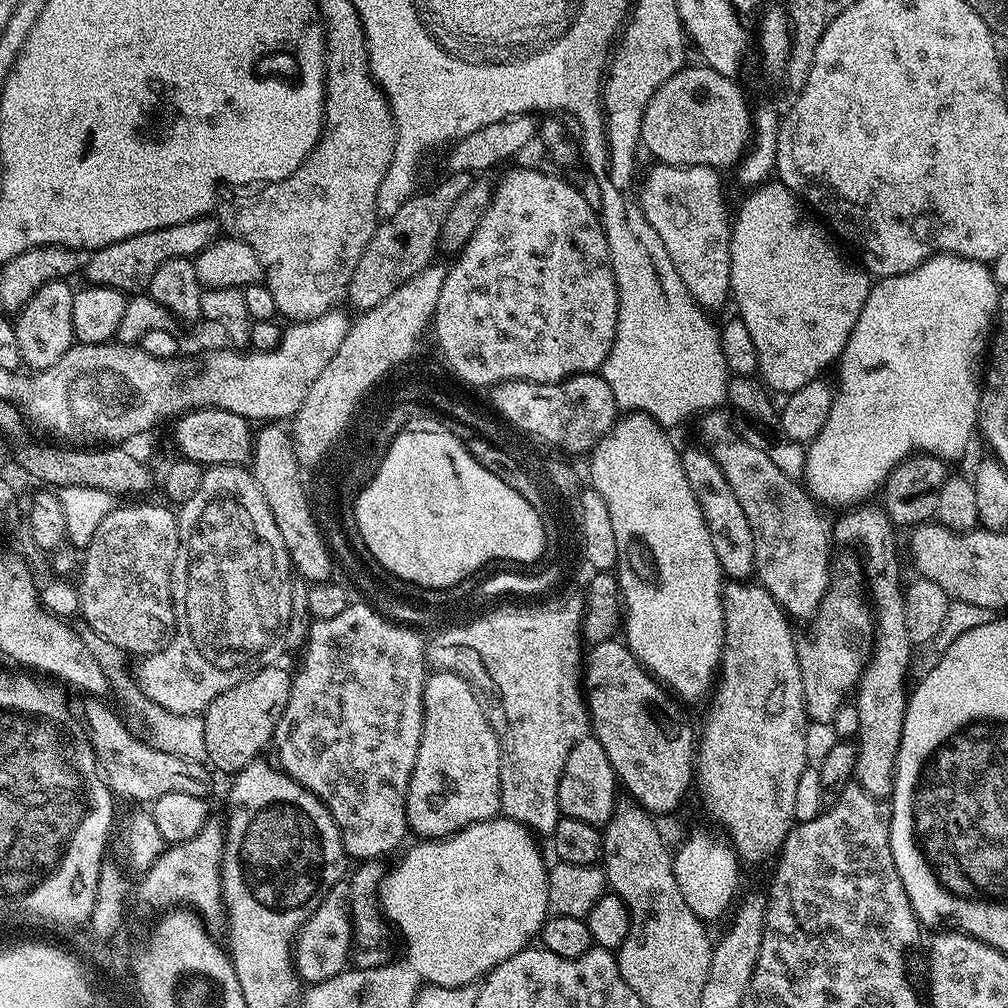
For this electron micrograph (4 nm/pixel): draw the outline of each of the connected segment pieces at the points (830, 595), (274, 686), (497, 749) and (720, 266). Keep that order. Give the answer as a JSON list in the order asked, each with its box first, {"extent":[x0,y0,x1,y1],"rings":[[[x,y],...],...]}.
[{"extent":[796,560,874,722],"rings":[[[852,560],[846,561],[844,572],[831,577],[828,592],[822,598],[820,609],[812,617],[810,627],[812,640],[801,639],[796,646],[798,666],[802,670],[804,707],[813,721],[830,722],[859,685],[860,675],[864,673],[872,654],[874,617],[871,607],[866,606],[857,561],[856,564]]]},{"extent":[203,667,292,774],"rings":[[[280,667],[260,668],[251,676],[245,676],[238,686],[230,686],[230,690],[218,694],[203,712],[206,760],[213,769],[221,768],[227,774],[235,774],[271,745],[274,726],[278,718],[282,718],[282,710],[286,710],[292,685],[289,669]]]},{"extent":[404,672,502,838],"rings":[[[436,672],[427,677],[424,682],[424,718],[420,726],[420,741],[416,751],[416,761],[410,774],[408,783],[408,793],[404,803],[404,812],[408,816],[409,829],[420,838],[443,838],[452,835],[454,832],[460,832],[467,824],[477,824],[483,820],[493,819],[500,812],[500,754],[502,751],[501,737],[496,737],[496,732],[492,729],[492,724],[488,721],[488,716],[484,713],[484,708],[480,705],[478,697],[472,693],[472,688],[456,672]]]},{"extent":[638,163,732,310],"rings":[[[657,163],[644,176],[644,185],[639,185],[638,199],[642,214],[646,214],[646,222],[658,230],[662,242],[666,246],[666,254],[674,262],[686,290],[696,303],[705,310],[720,308],[729,303],[732,290],[732,225],[730,223],[730,208],[724,197],[724,184],[720,181],[721,173],[707,164],[675,164]]]}]

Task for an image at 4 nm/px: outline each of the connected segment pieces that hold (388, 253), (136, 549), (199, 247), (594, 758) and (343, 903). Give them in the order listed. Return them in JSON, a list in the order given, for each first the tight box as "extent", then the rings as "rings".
[{"extent":[346,172,474,310],"rings":[[[458,172],[447,177],[433,192],[421,191],[414,194],[401,208],[390,214],[390,218],[380,220],[376,225],[370,242],[362,250],[362,258],[358,258],[358,266],[354,266],[354,274],[346,289],[346,300],[356,307],[356,310],[367,310],[378,306],[398,286],[402,286],[414,274],[433,263],[435,252],[438,252],[440,227],[450,212],[450,206],[470,186],[474,176],[470,172]]]},{"extent":[78,502,178,654],"rings":[[[128,502],[123,506],[113,508],[110,514],[106,514],[106,518],[102,518],[102,526],[98,526],[98,530],[94,530],[92,536],[87,537],[86,544],[88,549],[82,552],[82,567],[79,569],[78,587],[80,589],[80,611],[79,615],[84,618],[108,642],[112,642],[114,646],[121,647],[127,654],[151,654],[159,652],[161,648],[165,648],[173,638],[176,631],[176,615],[174,614],[174,606],[172,605],[172,587],[170,586],[170,578],[172,577],[172,567],[174,566],[174,558],[178,550],[178,526],[176,525],[177,513],[171,507],[163,508],[160,504],[140,504],[144,502]]]},{"extent":[82,214,221,294],"rings":[[[209,214],[194,218],[190,222],[182,222],[178,226],[166,226],[134,234],[130,238],[122,238],[117,244],[95,249],[89,255],[92,257],[83,261],[82,276],[85,276],[88,284],[106,286],[125,294],[140,294],[147,289],[150,278],[154,278],[154,270],[158,270],[162,262],[183,256],[195,258],[199,252],[206,250],[206,246],[213,244],[221,232],[219,219]]]},{"extent":[558,734,618,826],"rings":[[[591,734],[583,736],[574,746],[574,750],[570,750],[566,766],[562,770],[562,778],[558,782],[561,813],[570,818],[578,818],[578,822],[603,826],[616,811],[616,788],[618,792],[616,771],[614,766],[610,766],[610,758],[606,758],[606,750],[602,750],[602,742],[598,742]]]},{"extent":[294,883,352,985],"rings":[[[338,883],[326,894],[324,901],[314,910],[314,914],[305,924],[300,925],[300,931],[296,933],[294,941],[294,963],[297,977],[305,985],[321,984],[323,980],[334,978],[339,972],[345,971],[352,951],[352,914],[348,890],[343,883]]]}]

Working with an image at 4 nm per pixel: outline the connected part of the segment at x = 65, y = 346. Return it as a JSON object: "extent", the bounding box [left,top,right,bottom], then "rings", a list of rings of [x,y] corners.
{"extent":[15,280,76,370],"rings":[[[55,280],[38,289],[15,317],[18,350],[22,350],[24,364],[29,369],[39,370],[54,366],[76,340],[72,311],[74,310],[74,288],[68,280]]]}

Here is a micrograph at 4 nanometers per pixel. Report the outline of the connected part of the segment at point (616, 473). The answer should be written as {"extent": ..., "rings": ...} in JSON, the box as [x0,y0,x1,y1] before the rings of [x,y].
{"extent":[588,412,726,701],"rings":[[[628,412],[621,415],[612,429],[596,443],[590,453],[592,461],[588,464],[588,472],[592,475],[591,487],[606,502],[606,510],[610,510],[610,523],[614,525],[614,538],[618,538],[618,558],[614,575],[620,585],[622,601],[622,640],[631,652],[640,660],[641,666],[653,678],[660,681],[669,693],[675,694],[681,701],[700,700],[713,691],[714,681],[720,671],[720,656],[724,652],[724,585],[726,577],[720,568],[718,554],[714,554],[714,542],[710,542],[710,530],[702,518],[702,510],[698,506],[698,498],[694,498],[694,490],[690,490],[690,482],[686,482],[686,474],[682,470],[680,452],[668,441],[669,433],[657,424],[656,419],[645,412]]]}

